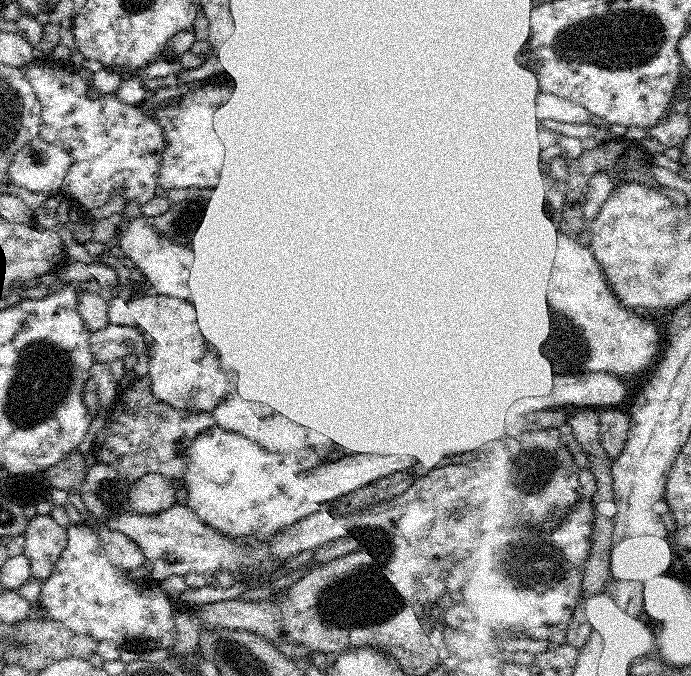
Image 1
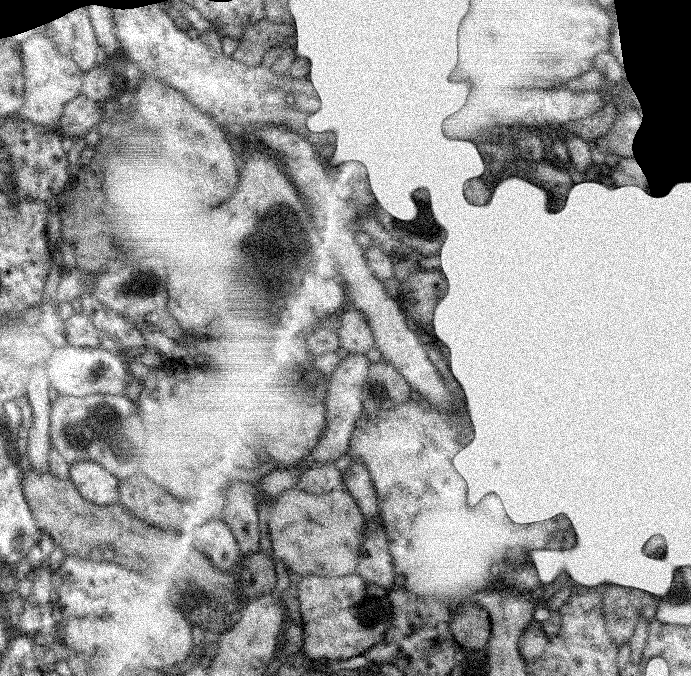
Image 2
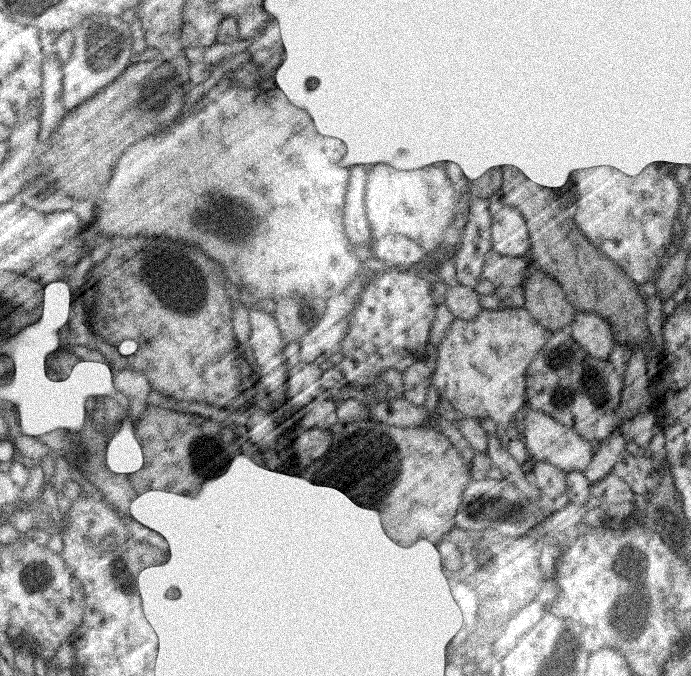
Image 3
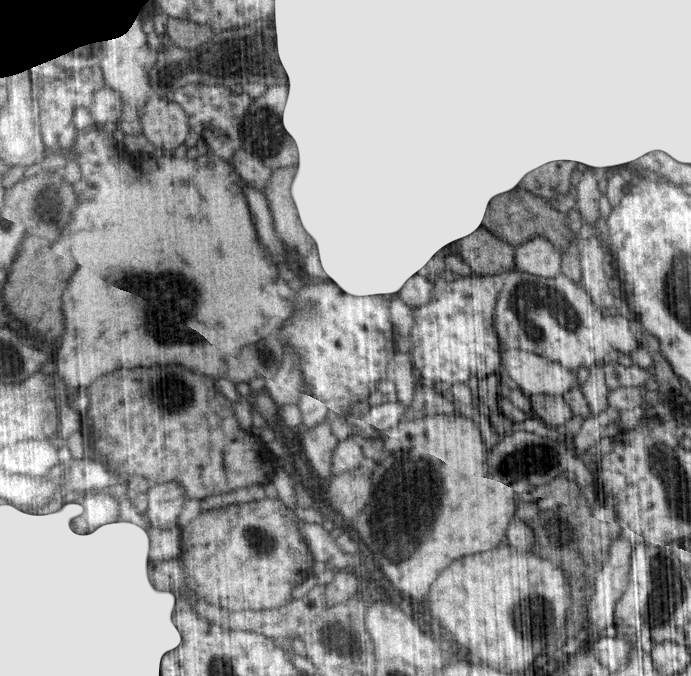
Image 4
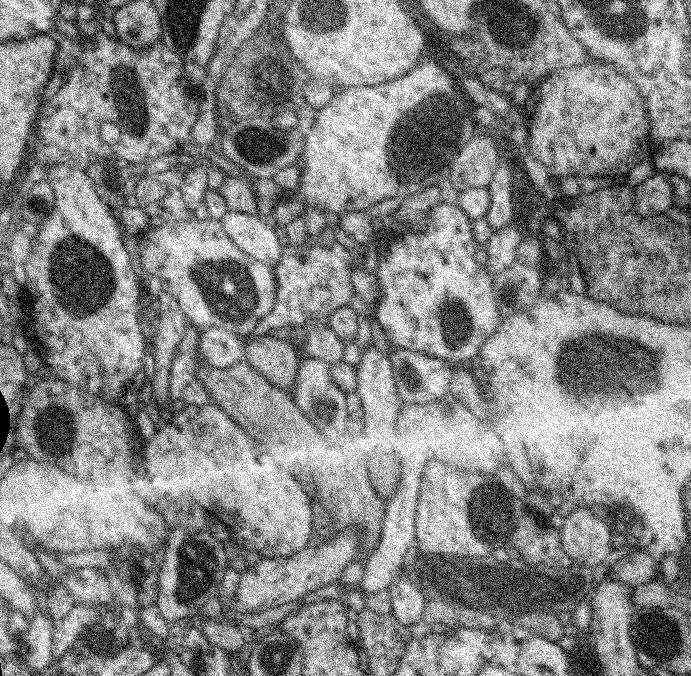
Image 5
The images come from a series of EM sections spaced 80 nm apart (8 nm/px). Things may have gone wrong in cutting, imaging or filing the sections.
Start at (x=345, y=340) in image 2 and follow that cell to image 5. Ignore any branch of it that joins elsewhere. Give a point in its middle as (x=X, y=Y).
(x=500, y=214)

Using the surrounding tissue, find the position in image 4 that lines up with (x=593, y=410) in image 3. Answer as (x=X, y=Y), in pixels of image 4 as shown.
(x=569, y=333)

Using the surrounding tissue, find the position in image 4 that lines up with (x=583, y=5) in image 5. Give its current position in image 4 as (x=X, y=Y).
(x=274, y=669)

